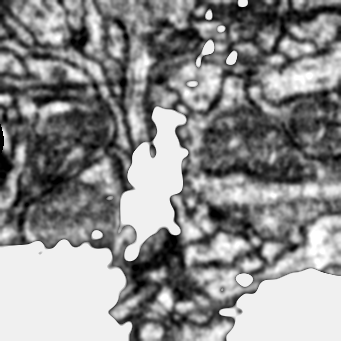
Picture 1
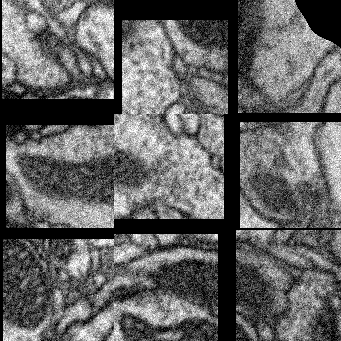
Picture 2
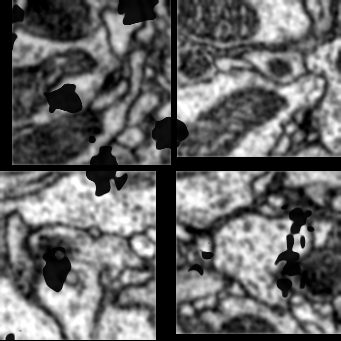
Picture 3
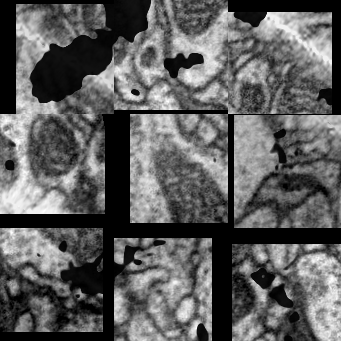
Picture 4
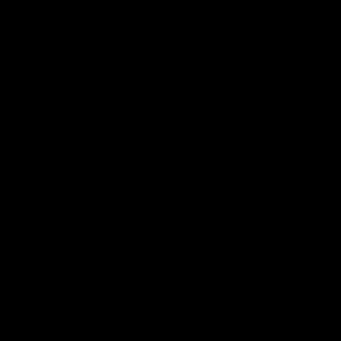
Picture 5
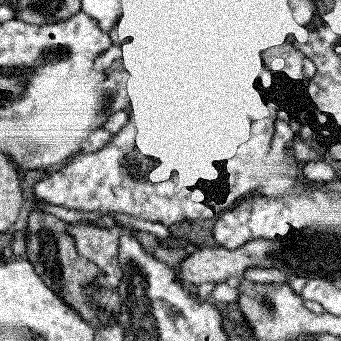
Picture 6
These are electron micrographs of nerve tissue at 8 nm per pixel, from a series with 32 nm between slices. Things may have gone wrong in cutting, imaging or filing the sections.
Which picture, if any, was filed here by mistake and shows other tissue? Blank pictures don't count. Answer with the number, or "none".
1

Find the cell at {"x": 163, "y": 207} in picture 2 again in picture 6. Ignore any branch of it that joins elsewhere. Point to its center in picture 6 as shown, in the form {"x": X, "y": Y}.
{"x": 98, "y": 138}

